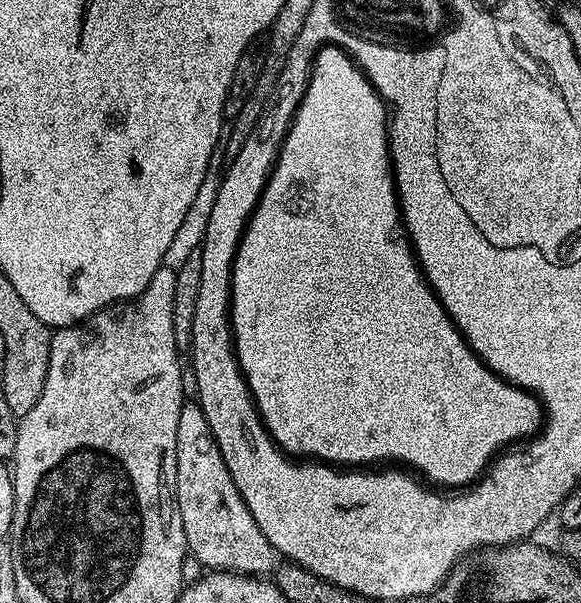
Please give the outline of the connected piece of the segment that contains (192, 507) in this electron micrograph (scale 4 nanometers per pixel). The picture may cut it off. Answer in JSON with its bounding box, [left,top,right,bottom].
[175,401,279,576]

